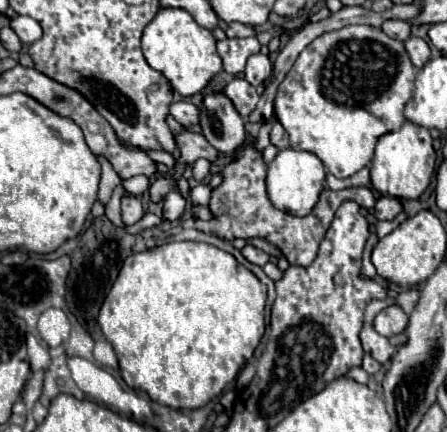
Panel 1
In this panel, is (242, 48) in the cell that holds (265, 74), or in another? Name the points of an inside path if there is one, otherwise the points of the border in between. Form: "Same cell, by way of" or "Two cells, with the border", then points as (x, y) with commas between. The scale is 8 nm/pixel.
Two cells, with the border (242, 76), (244, 70), (246, 69), (247, 61), (250, 59), (250, 56), (260, 53)

